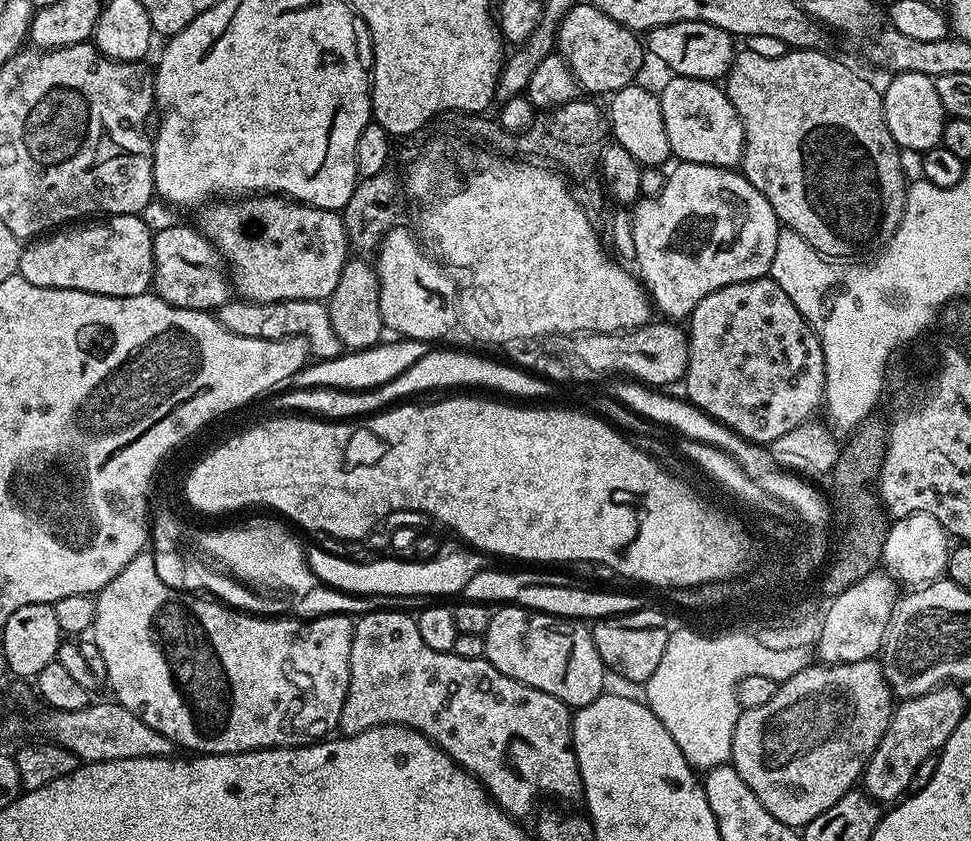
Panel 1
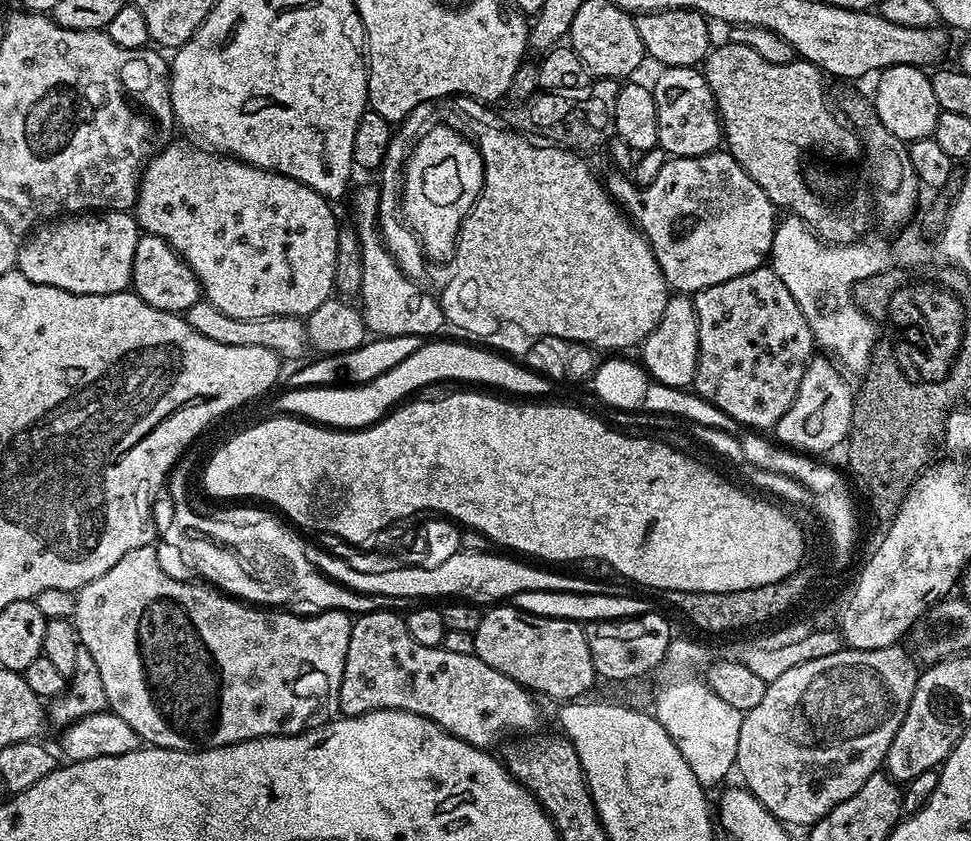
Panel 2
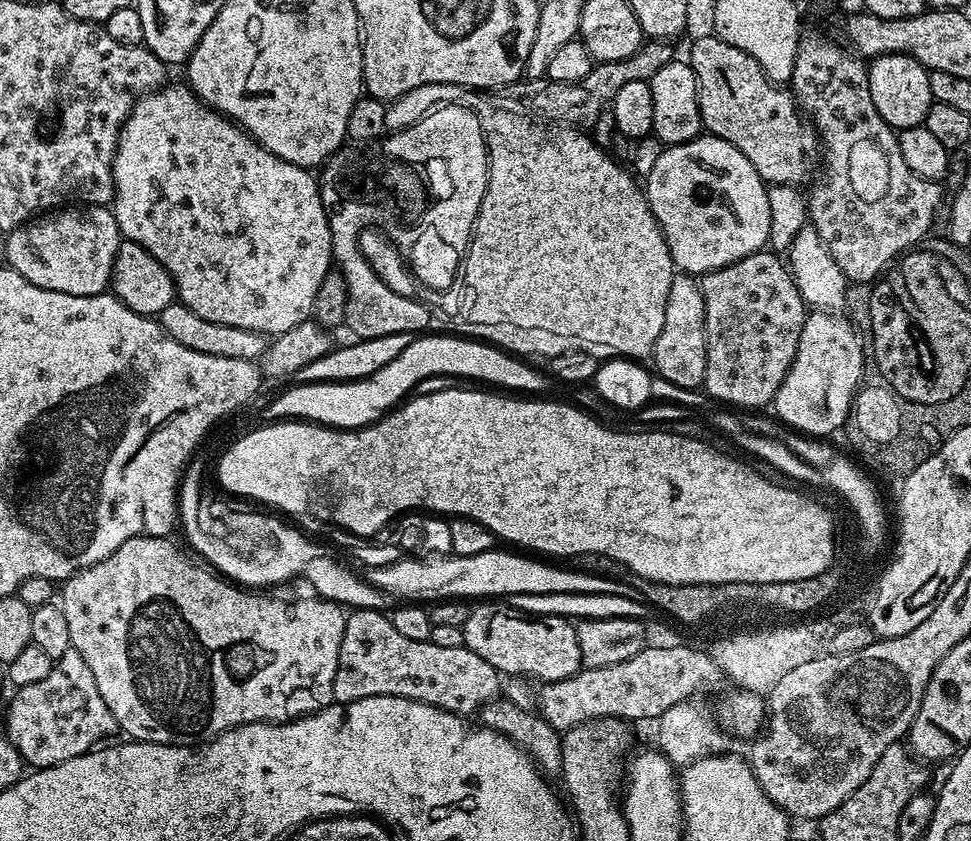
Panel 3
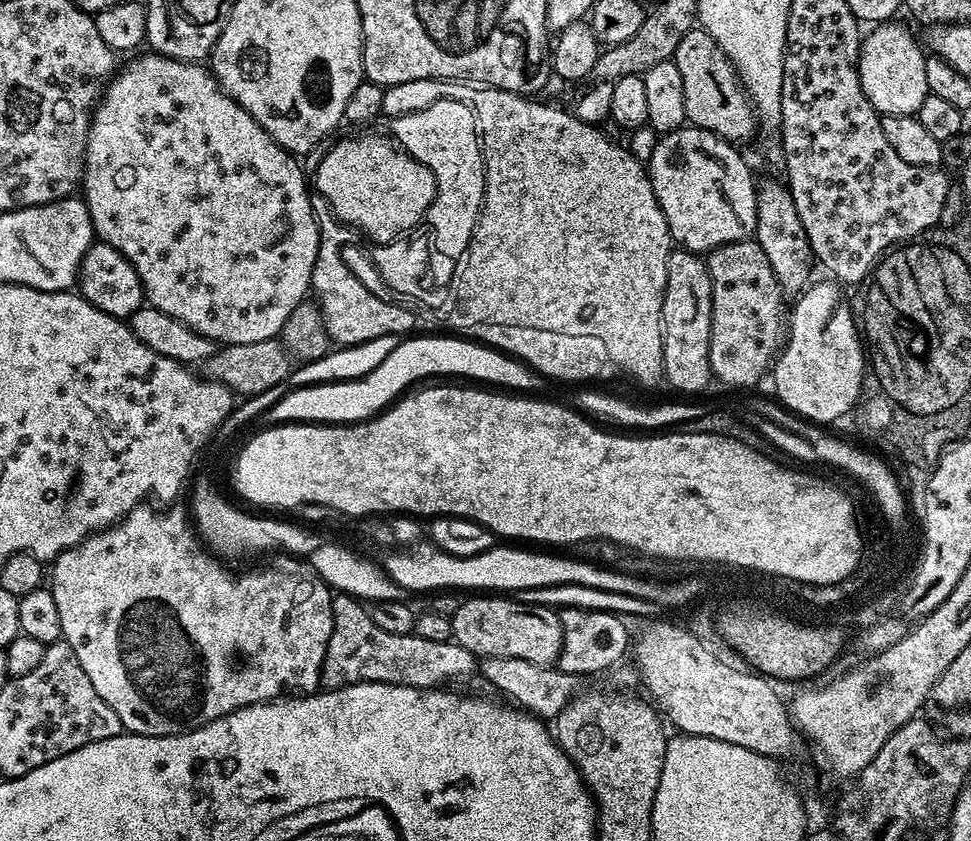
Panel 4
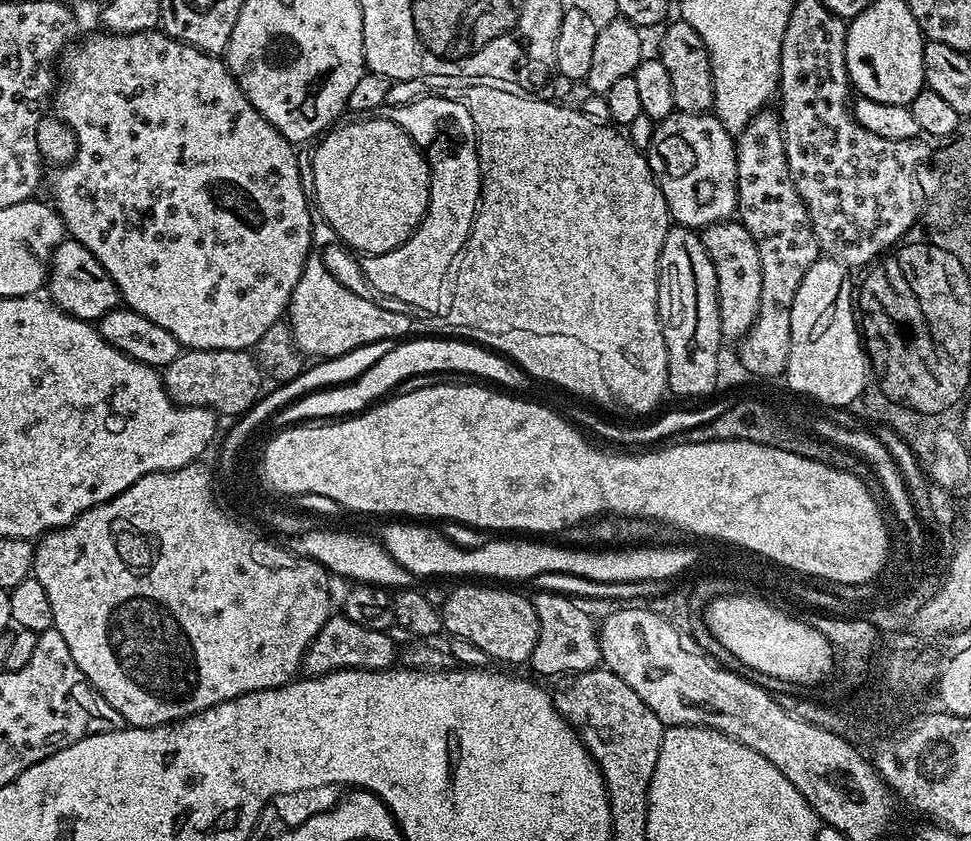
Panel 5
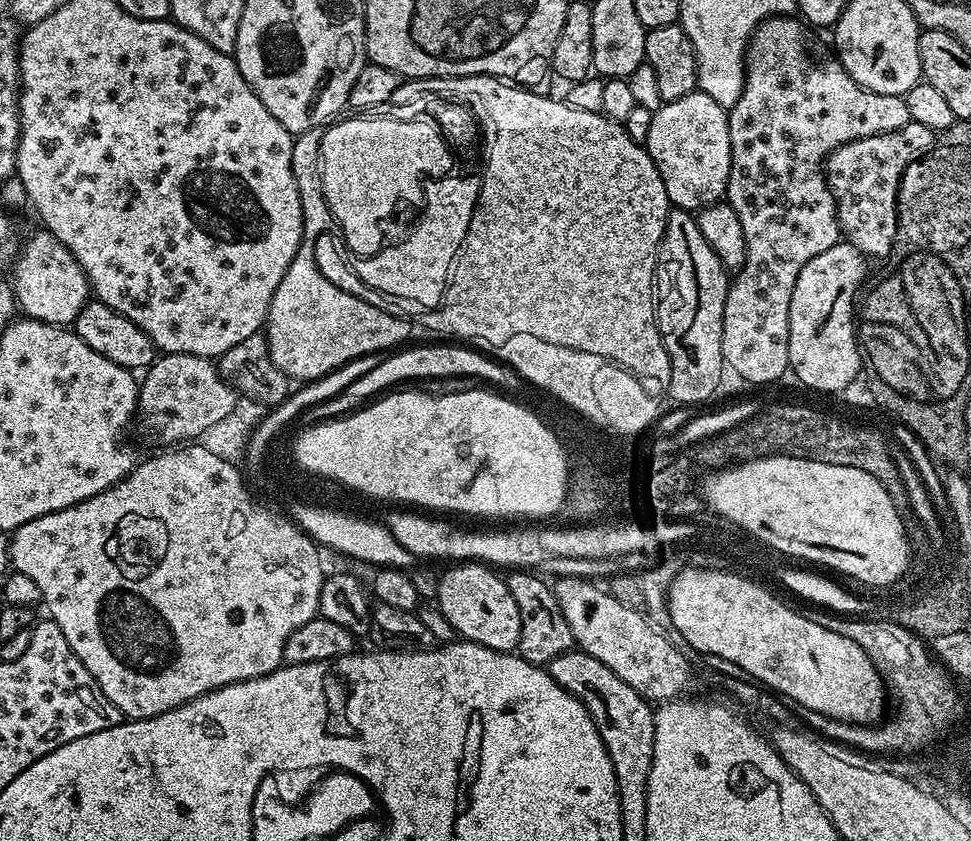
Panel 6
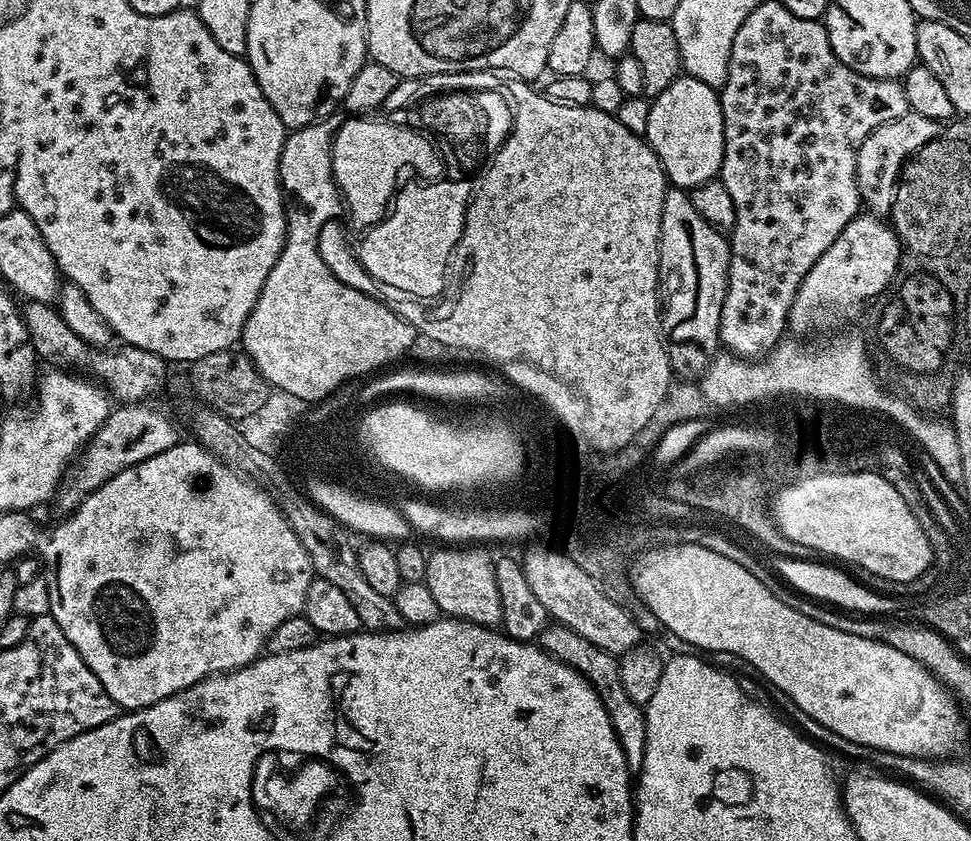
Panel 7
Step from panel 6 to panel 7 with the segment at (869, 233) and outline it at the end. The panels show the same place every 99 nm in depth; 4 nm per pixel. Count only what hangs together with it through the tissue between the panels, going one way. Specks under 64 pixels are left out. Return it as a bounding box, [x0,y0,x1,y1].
[856,110,941,218]

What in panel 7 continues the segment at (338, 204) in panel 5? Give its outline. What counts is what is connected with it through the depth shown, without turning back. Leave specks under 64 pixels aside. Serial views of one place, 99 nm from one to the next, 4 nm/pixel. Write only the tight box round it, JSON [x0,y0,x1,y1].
[331,116,440,225]

